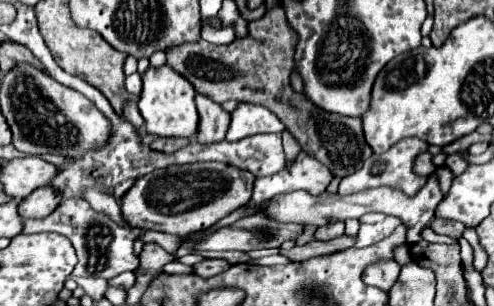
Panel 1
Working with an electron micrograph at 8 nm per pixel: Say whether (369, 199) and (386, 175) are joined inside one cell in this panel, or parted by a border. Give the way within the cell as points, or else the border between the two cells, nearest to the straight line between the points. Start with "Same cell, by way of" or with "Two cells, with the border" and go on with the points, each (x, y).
Two cells, with the border (338, 192), (342, 195), (349, 195), (361, 192), (361, 190), (389, 187), (397, 189), (407, 196), (415, 196), (428, 183), (428, 177)

